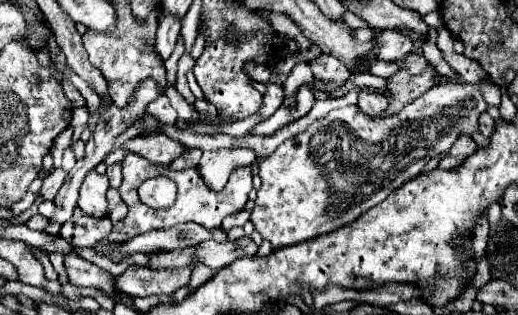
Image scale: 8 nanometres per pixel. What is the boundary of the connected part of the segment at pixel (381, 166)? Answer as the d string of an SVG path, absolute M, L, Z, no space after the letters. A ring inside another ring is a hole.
M464 83L436 85L414 103L406 105L400 113L386 119L368 117L358 109L358 105L334 109L326 117L314 121L304 133L284 141L270 157L262 161L258 173L262 187L258 189L250 221L262 239L270 241L272 249L304 243L318 235L326 235L344 225L350 225L370 207L384 201L392 191L414 179L432 157L448 151L460 135L478 133L478 117L486 107L488 105L480 95L480 83ZM330 185L340 185L340 193L330 191Z

